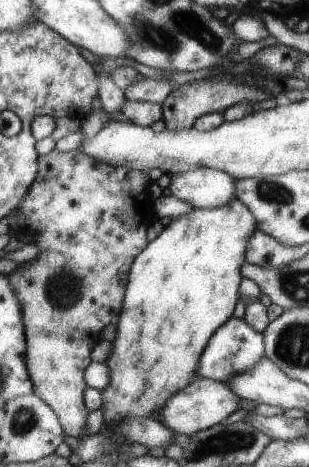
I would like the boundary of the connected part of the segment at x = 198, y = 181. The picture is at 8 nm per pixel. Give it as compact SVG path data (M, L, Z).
M211 167L171 175L169 188L178 199L199 208L223 207L237 198L236 179Z

